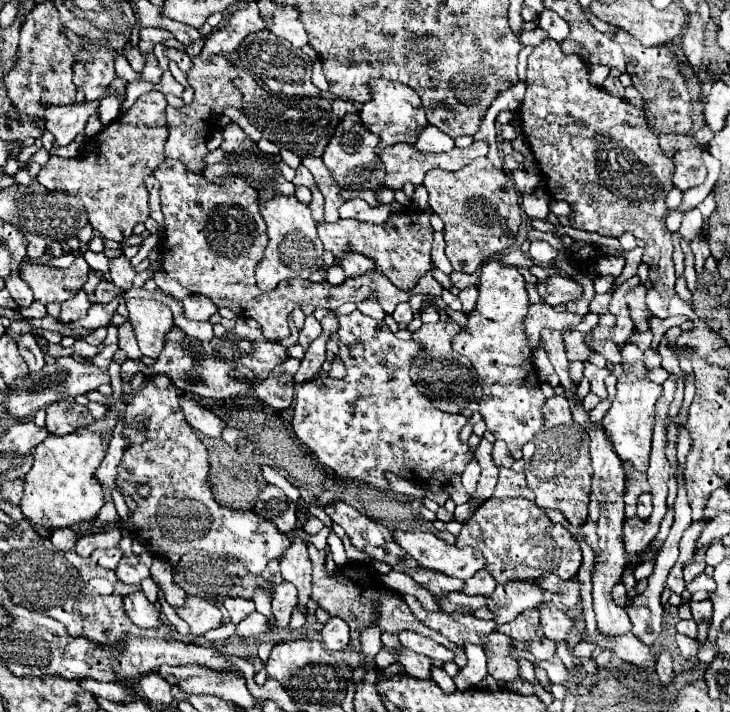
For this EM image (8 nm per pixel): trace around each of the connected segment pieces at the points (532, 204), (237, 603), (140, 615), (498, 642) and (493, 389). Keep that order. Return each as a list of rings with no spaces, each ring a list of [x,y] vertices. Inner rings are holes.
[[[536,189],[532,195],[522,195],[522,207],[530,219],[546,221],[550,213],[550,195],[542,189]]]
[[[226,599],[224,607],[230,613],[230,619],[234,625],[238,625],[246,615],[250,615],[254,611],[254,601],[246,601],[246,599]]]
[[[134,591],[124,597],[124,611],[138,627],[158,627],[160,625],[160,613],[146,599],[142,591]]]
[[[492,633],[486,641],[486,657],[488,657],[488,673],[500,681],[512,681],[520,677],[520,663],[512,653],[512,637],[504,633]]]
[[[492,259],[480,269],[478,293],[478,303],[468,317],[468,327],[454,337],[452,349],[472,361],[478,371],[478,381],[486,385],[482,387],[484,397],[478,403],[486,427],[496,439],[506,441],[514,459],[522,459],[522,445],[528,443],[542,427],[542,405],[546,403],[532,363],[534,351],[528,345],[528,335],[524,333],[524,319],[530,307],[526,281],[518,267]]]

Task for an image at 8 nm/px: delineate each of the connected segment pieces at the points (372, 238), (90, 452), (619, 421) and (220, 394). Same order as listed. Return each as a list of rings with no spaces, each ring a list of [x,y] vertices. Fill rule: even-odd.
[[[404,209],[394,219],[388,219],[388,223],[374,225],[374,223],[362,223],[362,221],[350,221],[342,219],[336,223],[318,223],[318,235],[324,243],[324,249],[330,251],[334,257],[340,257],[344,251],[356,251],[364,257],[370,257],[376,267],[400,289],[412,291],[418,283],[418,279],[432,269],[430,263],[430,245],[432,245],[432,227],[430,227],[430,215],[424,211],[412,211]]]
[[[108,411],[108,415],[100,421],[94,421],[82,431],[64,435],[64,437],[48,437],[36,449],[32,449],[32,469],[24,477],[24,493],[20,501],[20,509],[24,517],[52,531],[58,527],[68,527],[74,523],[92,521],[104,505],[102,487],[94,479],[94,471],[104,459],[110,433],[118,421],[118,411]]]
[[[626,343],[622,347],[624,355],[624,373],[618,377],[618,393],[612,401],[612,407],[602,419],[602,425],[614,445],[614,451],[622,461],[632,461],[638,471],[648,469],[648,457],[650,457],[650,447],[652,447],[652,429],[654,429],[654,403],[662,395],[662,385],[652,383],[648,379],[648,367],[644,365],[644,351],[636,347],[634,343]]]
[[[238,317],[236,327],[226,331],[222,339],[214,337],[212,341],[200,341],[186,337],[184,341],[166,343],[164,353],[150,369],[152,373],[164,373],[174,383],[174,387],[184,393],[194,393],[208,399],[228,399],[240,391],[244,393],[252,381],[266,379],[270,371],[284,359],[288,359],[288,347],[280,345],[278,341],[268,341],[260,329],[260,323],[248,317]],[[208,361],[212,361],[212,365],[208,365]]]

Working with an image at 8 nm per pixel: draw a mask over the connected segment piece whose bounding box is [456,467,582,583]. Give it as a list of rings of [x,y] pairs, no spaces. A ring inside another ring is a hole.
[[[500,467],[494,495],[474,511],[458,535],[458,547],[470,545],[484,553],[486,569],[498,583],[506,583],[508,579],[538,579],[550,573],[570,579],[580,569],[580,545],[564,525],[552,523],[546,517],[546,511],[536,505],[530,493],[524,473]]]

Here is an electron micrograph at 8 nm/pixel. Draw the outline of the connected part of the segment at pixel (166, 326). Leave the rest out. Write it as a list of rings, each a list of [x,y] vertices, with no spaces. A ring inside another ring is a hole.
[[[128,299],[126,307],[142,355],[158,357],[164,347],[164,335],[172,327],[172,313],[168,305],[152,299]]]

